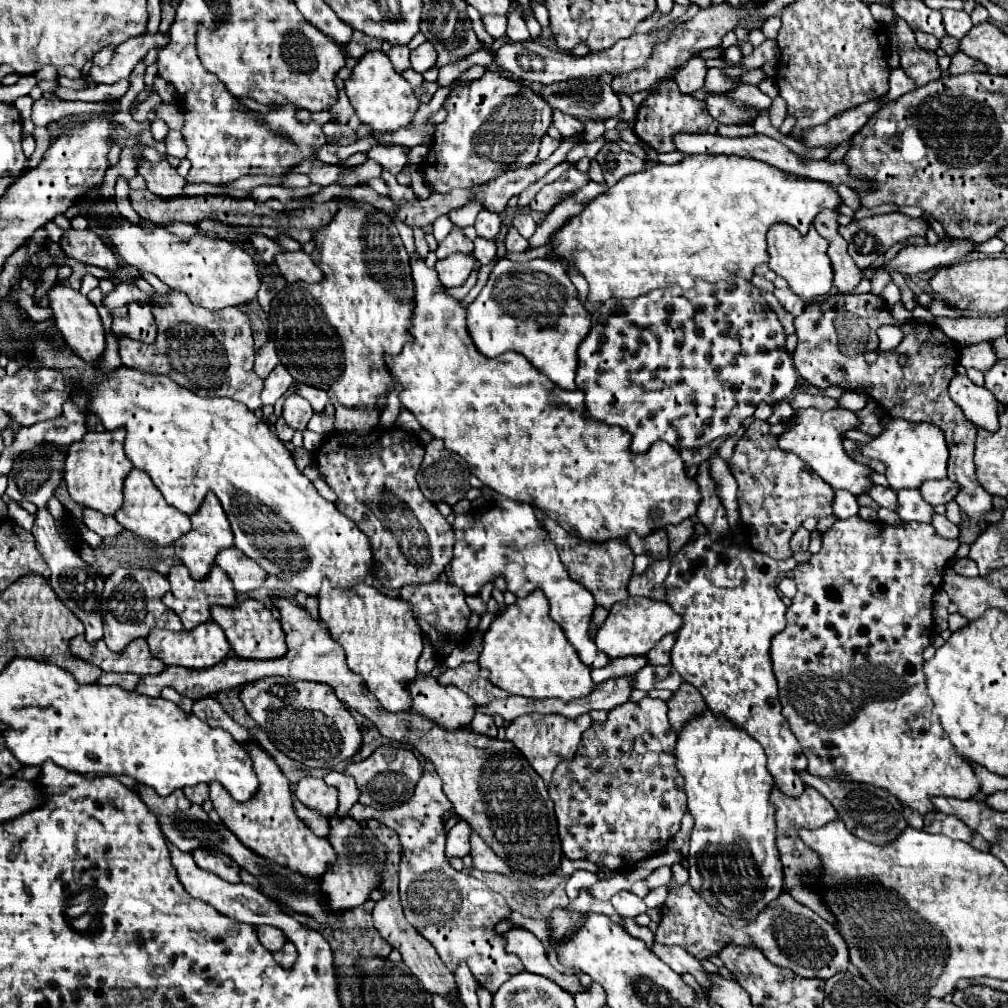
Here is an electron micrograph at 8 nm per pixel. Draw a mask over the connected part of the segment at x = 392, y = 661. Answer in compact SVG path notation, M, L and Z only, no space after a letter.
M328 580L324 582L318 592L320 620L344 648L348 666L364 678L382 708L390 712L410 710L404 684L416 678L416 660L422 654L422 630L416 624L412 606L402 598L388 598L370 582L358 582L352 588L332 588Z

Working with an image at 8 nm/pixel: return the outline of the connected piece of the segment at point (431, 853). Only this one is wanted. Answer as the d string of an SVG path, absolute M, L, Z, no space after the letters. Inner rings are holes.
M426 762L424 774L418 780L414 796L408 802L396 808L372 810L372 814L366 812L364 804L356 802L350 810L350 816L358 822L378 818L382 824L398 832L402 842L400 900L406 920L432 942L448 970L454 972L460 962L466 962L478 984L494 994L508 980L508 976L524 970L524 966L516 954L508 954L504 950L502 936L494 932L494 926L510 914L504 896L490 888L482 888L482 882L466 872L460 876L460 872L456 872L444 856L446 830L442 816L450 808L452 803L442 794L442 780L438 778L434 766ZM412 840L416 840L416 846L410 844ZM428 872L444 872L448 878L426 878Z

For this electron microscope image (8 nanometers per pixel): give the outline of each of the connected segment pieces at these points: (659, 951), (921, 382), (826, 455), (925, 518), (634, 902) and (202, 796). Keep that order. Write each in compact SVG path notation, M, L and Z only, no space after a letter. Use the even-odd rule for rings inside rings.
M654 942L652 952L654 952L662 962L666 962L674 972L678 972L678 974L690 972L690 974L698 980L698 984L700 984L702 988L708 988L706 970L700 966L700 962L698 962L694 956L690 956L688 952L684 952L684 948L680 948L680 946L666 946L666 944Z
M858 294L858 296L836 296L824 302L810 302L804 312L796 318L796 334L798 334L798 346L792 354L794 366L798 374L818 390L826 390L830 386L838 386L842 390L858 390L874 398L880 408L884 408L890 416L900 416L910 422L930 422L938 426L944 436L950 450L948 458L948 478L960 484L960 492L956 496L956 502L960 506L960 512L968 516L968 522L960 522L960 544L974 544L974 540L980 536L980 522L984 522L984 516L992 510L992 496L980 488L976 476L974 476L974 440L976 440L976 428L970 420L966 420L964 412L958 408L958 404L948 396L948 380L952 380L954 366L960 360L960 348L950 342L944 333L932 324L914 326L914 324L902 324L904 340L898 348L892 352L880 352L878 350L878 336L876 330L884 324L900 326L892 314L886 308L886 302L880 296L874 294ZM824 302L838 302L835 314L840 315L840 340L836 332L836 318L832 316L832 306L824 306ZM868 352L876 352L878 360L872 362L872 366L864 360ZM902 352L908 352L908 364L900 366L898 356Z
M798 408L794 410L792 418L784 420L782 424L788 426L786 432L778 436L778 446L786 452L794 452L800 456L822 480L826 480L832 488L844 488L852 492L854 496L868 490L872 484L868 480L868 474L872 472L868 466L854 462L842 448L842 434L846 430L852 430L858 426L858 418L854 412L846 408L834 408L834 410L818 410L818 408Z
M902 488L902 490L898 490L896 514L902 520L908 520L908 522L910 520L914 520L914 522L930 522L932 510L928 508L928 504L924 504L918 488Z
M620 890L616 896L612 896L612 906L616 908L616 912L620 916L628 916L628 918L634 918L634 916L646 912L644 900L628 890Z
M208 784L188 786L188 788L184 788L184 794L188 796L188 800L194 800L196 804L202 804L202 802L208 800Z

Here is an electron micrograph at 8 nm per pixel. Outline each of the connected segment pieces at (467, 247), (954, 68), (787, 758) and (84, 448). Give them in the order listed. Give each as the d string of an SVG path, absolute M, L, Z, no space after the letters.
M454 226L450 230L450 234L446 236L446 240L438 244L436 256L444 258L444 256L450 256L454 252L472 252L472 240L466 238L464 232L462 232L462 228L458 228L458 226Z
M958 50L954 56L952 56L952 62L950 62L950 68L948 68L950 74L962 74L962 72L984 72L984 64L968 58L962 50Z
M712 458L712 476L720 480L720 498L728 514L728 524L732 534L724 536L722 540L712 540L708 534L690 538L676 554L668 554L670 560L670 572L664 582L666 586L666 602L672 606L674 612L678 612L684 620L676 644L672 648L672 666L674 670L692 686L698 688L698 692L704 696L706 706L718 716L724 714L730 722L744 728L754 740L758 740L768 756L768 770L776 780L776 786L782 788L784 794L798 796L804 790L804 782L800 780L798 772L806 768L806 756L802 754L802 748L796 740L796 736L790 730L790 724L784 724L782 706L778 702L778 688L776 678L772 672L772 660L770 660L770 640L774 634L782 632L786 626L786 606L776 594L776 586L788 570L792 570L798 562L794 558L790 560L774 560L766 556L764 552L752 550L746 544L734 542L734 534L740 530L740 516L738 516L738 504L736 504L736 480L730 474L728 464L720 458Z
M124 430L108 432L108 434L84 434L79 442L68 447L66 466L64 466L64 482L74 502L80 506L88 506L92 510L114 514L122 508L122 484L126 474L132 470L132 464L124 454Z

